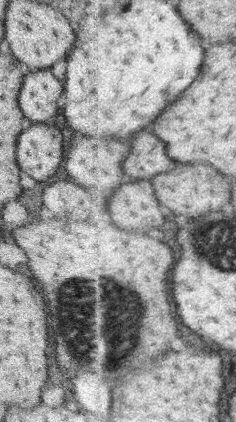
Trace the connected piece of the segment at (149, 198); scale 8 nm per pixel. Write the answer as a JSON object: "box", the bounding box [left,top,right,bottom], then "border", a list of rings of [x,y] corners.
{"box":[110,180,167,230],"border":[[[134,180],[118,188],[110,212],[126,230],[158,230],[166,222],[167,210],[151,180]]]}

